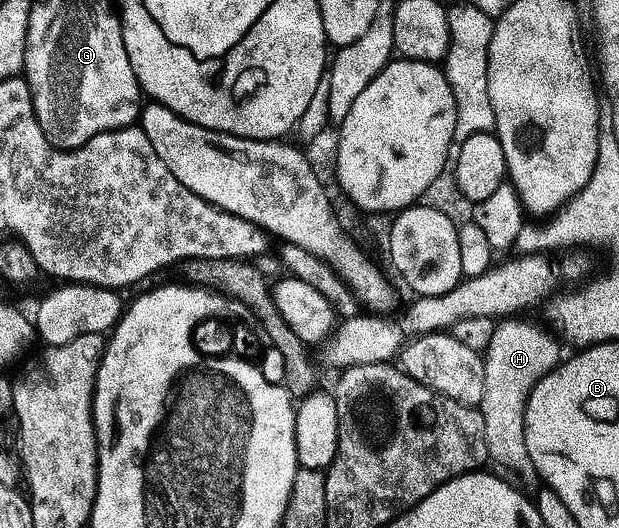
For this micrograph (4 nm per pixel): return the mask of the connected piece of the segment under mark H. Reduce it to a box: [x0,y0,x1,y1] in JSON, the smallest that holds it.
[480,318,562,483]

